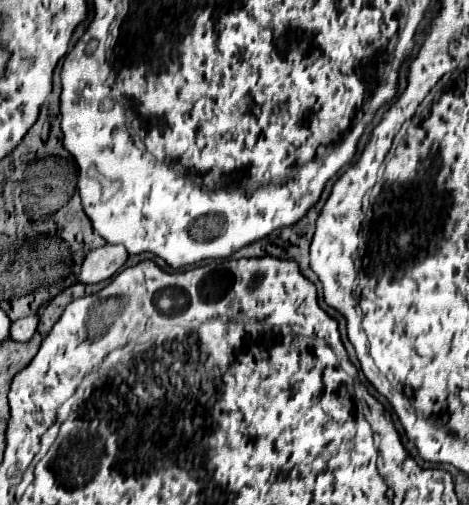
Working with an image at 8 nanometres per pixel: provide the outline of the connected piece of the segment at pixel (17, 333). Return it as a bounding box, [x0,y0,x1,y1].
[13,315,39,341]

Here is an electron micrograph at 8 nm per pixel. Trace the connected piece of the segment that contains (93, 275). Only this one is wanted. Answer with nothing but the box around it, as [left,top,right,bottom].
[77,245,127,285]

